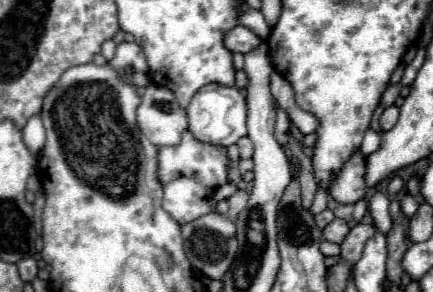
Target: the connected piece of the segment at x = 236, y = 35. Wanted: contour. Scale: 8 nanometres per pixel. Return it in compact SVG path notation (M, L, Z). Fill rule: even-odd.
M235 26L225 38L225 46L231 52L241 52L241 54L255 50L255 46L261 46L261 44L263 44L263 40L253 30L249 30L245 26Z

